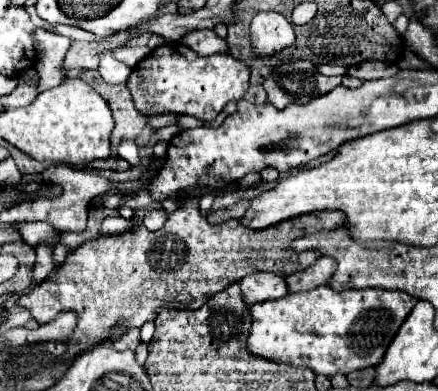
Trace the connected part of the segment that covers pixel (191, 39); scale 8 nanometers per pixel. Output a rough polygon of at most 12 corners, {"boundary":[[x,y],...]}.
{"boundary":[[213,30],[187,32],[181,42],[199,56],[227,52]]}

